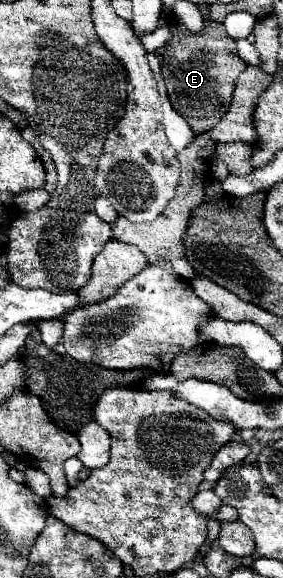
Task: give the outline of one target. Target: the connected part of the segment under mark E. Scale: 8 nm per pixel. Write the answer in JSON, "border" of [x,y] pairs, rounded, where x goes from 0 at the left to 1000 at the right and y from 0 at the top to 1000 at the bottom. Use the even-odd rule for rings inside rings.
{"border":[[[622,33],[601,36],[608,67],[551,85],[551,99],[572,112],[580,140],[594,151],[594,168],[608,185],[664,209],[693,234],[742,227],[813,185],[820,157],[841,130],[869,119],[869,109],[834,92],[827,67],[799,57],[784,40],[721,33],[721,54],[686,61],[650,50]]]}

